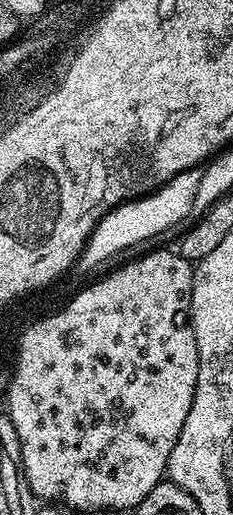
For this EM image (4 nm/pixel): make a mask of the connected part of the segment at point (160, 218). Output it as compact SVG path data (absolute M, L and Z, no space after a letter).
M198 167L186 170L179 173L163 187L159 187L154 193L138 199L130 199L112 209L101 221L96 223L94 232L87 238L77 259L78 270L96 271L101 261L108 256L113 256L113 253L119 252L121 248L137 244L140 240L152 241L153 237L171 229L184 219L186 221L190 217L193 199L197 196L202 174Z

